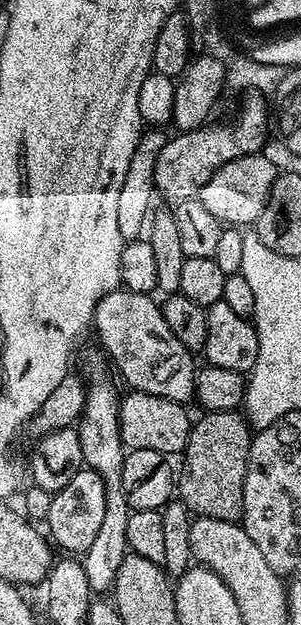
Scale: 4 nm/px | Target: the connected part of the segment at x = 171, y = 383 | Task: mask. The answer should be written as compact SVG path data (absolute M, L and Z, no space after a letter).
M122 288L109 292L97 304L93 330L99 333L104 352L123 373L134 393L161 396L165 400L187 404L195 398L196 355L187 350L177 336L173 336L162 305L155 300L150 294Z

